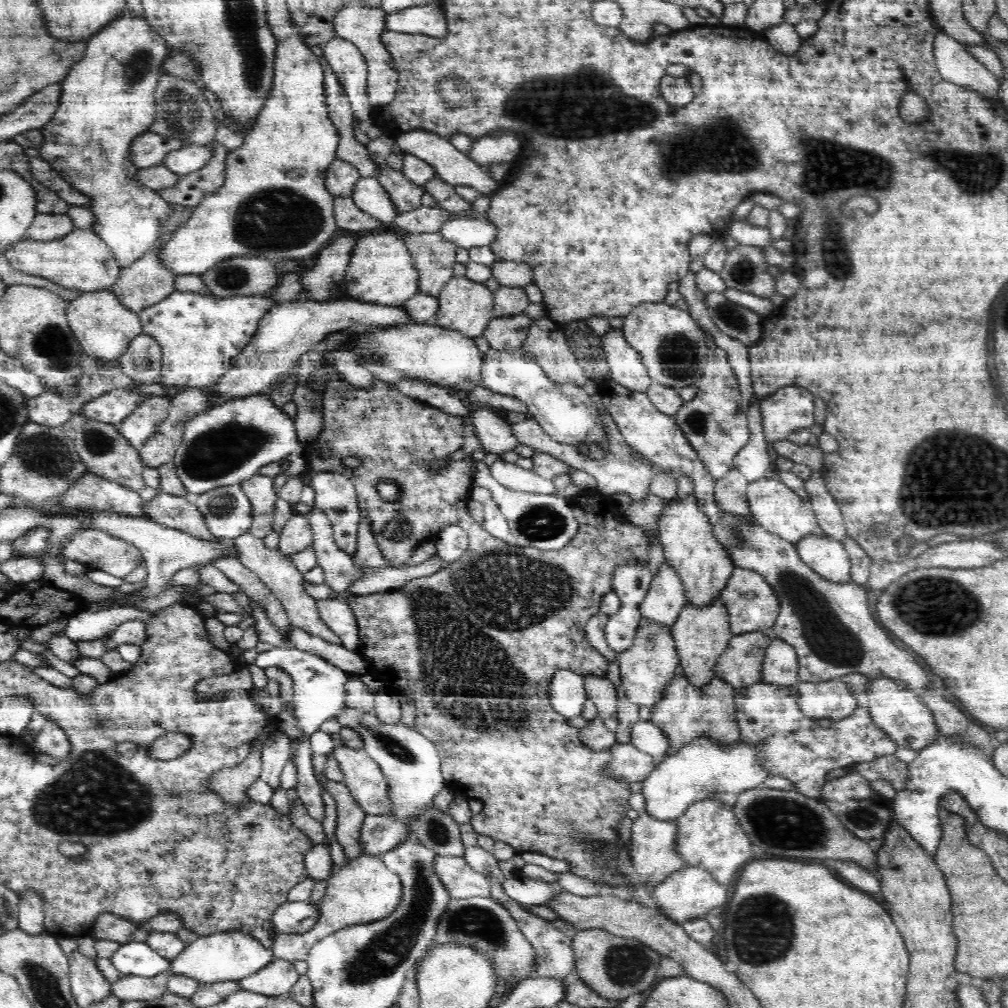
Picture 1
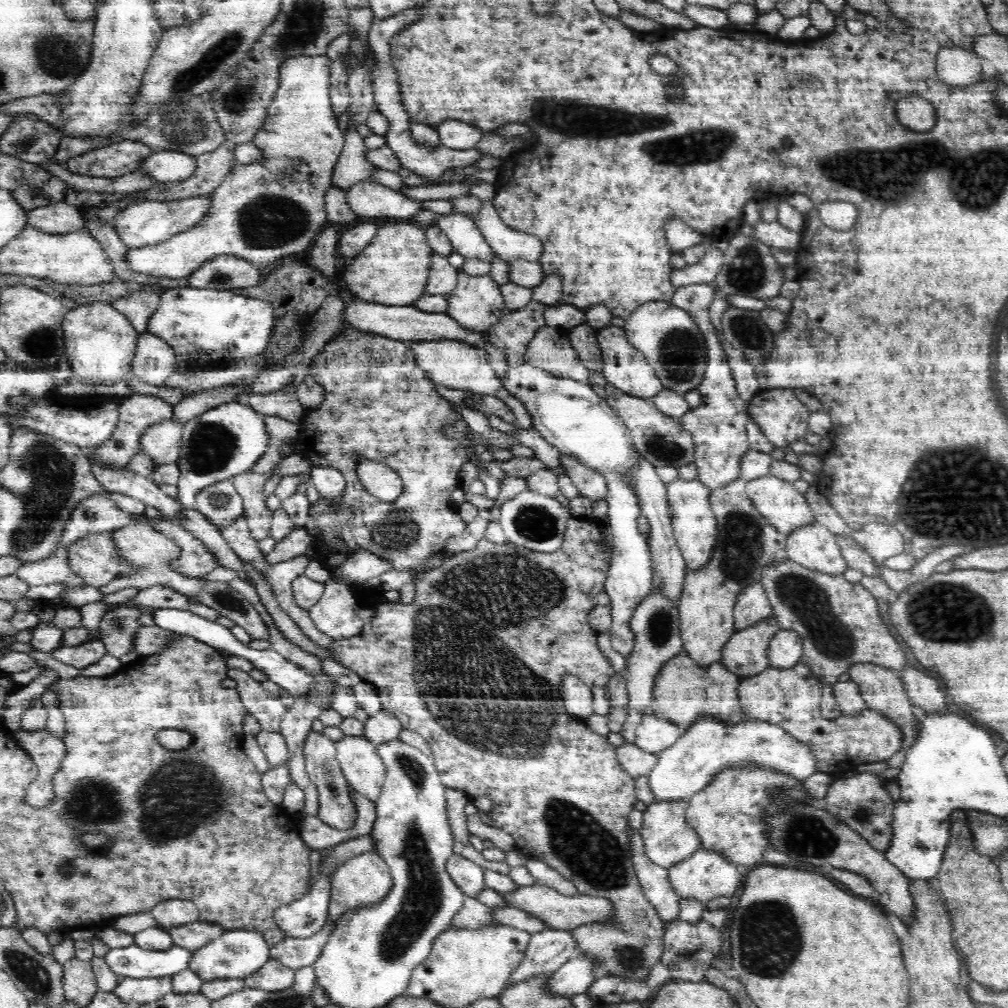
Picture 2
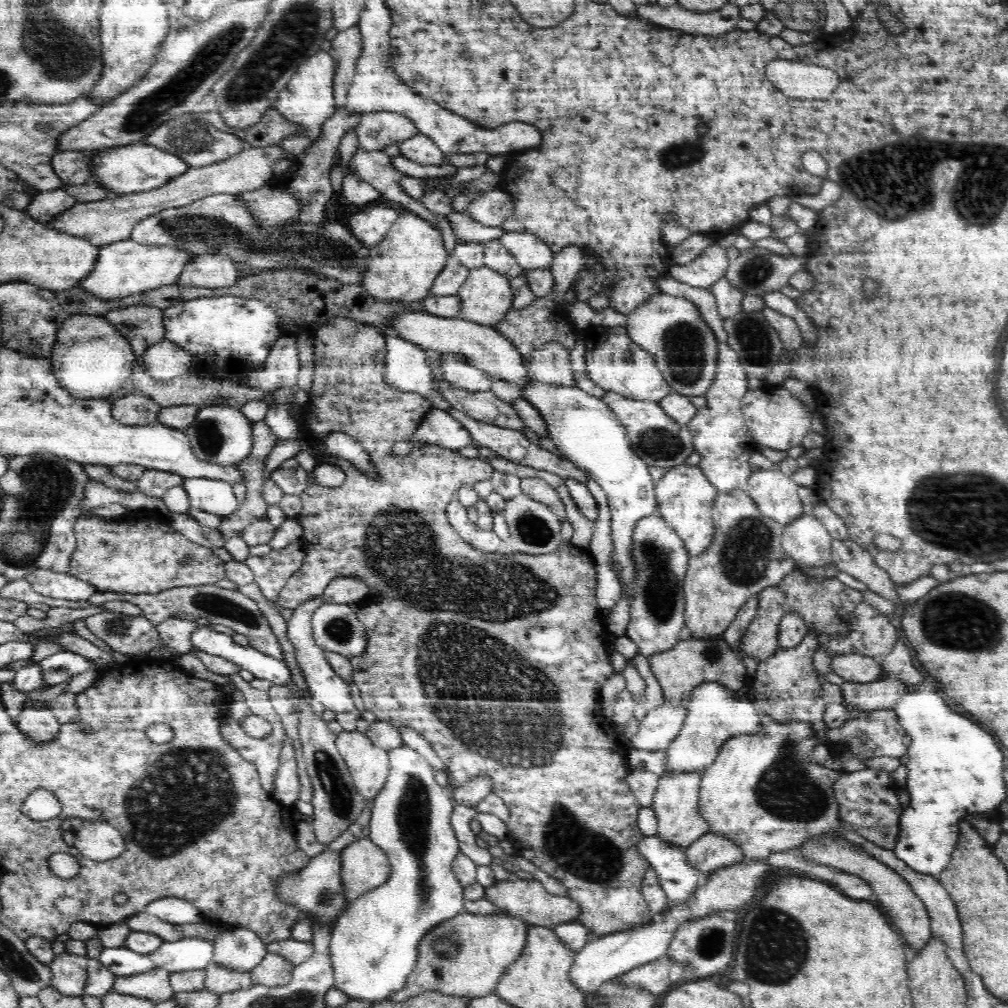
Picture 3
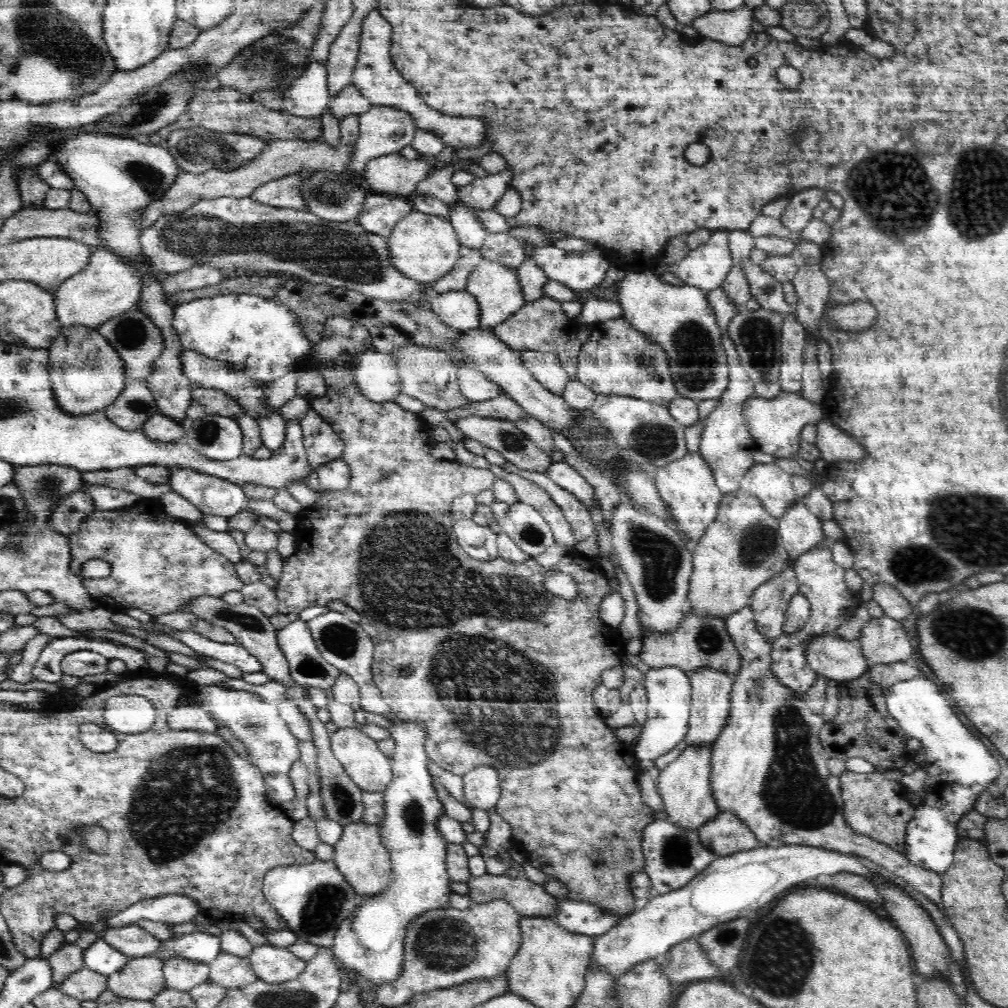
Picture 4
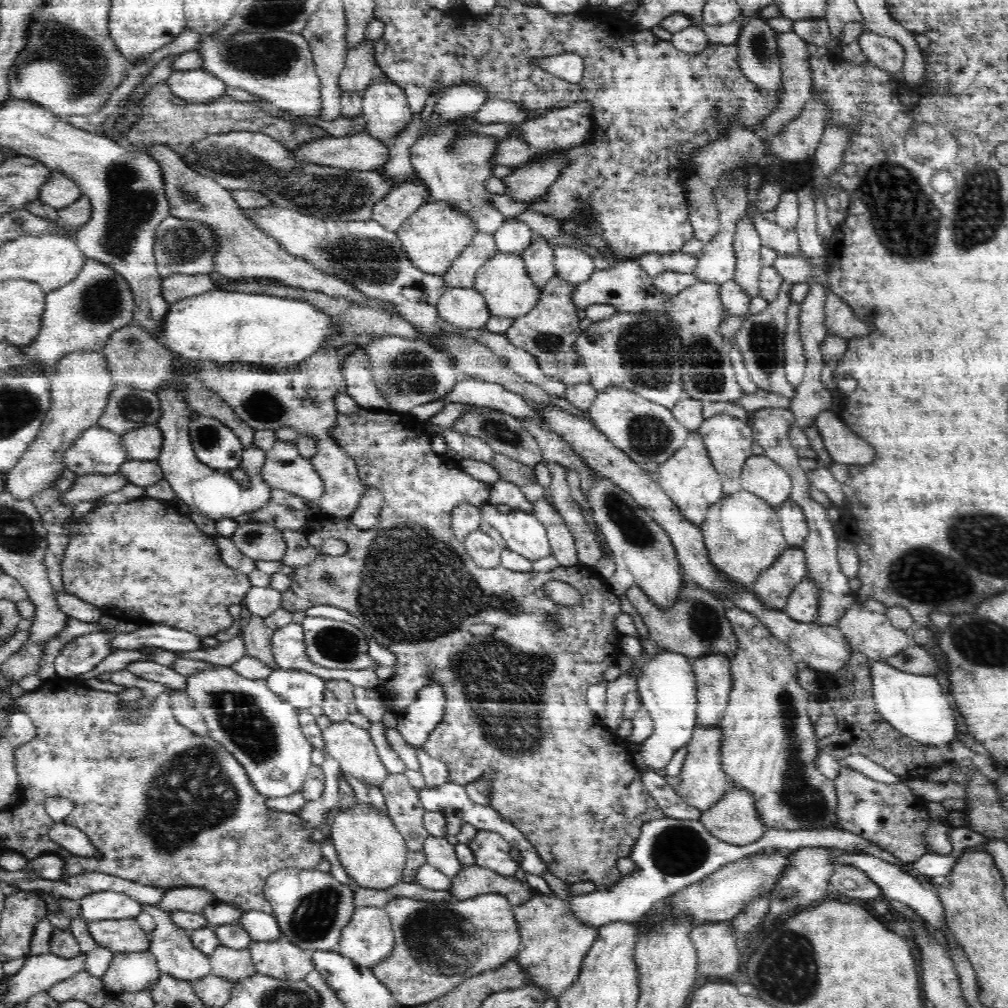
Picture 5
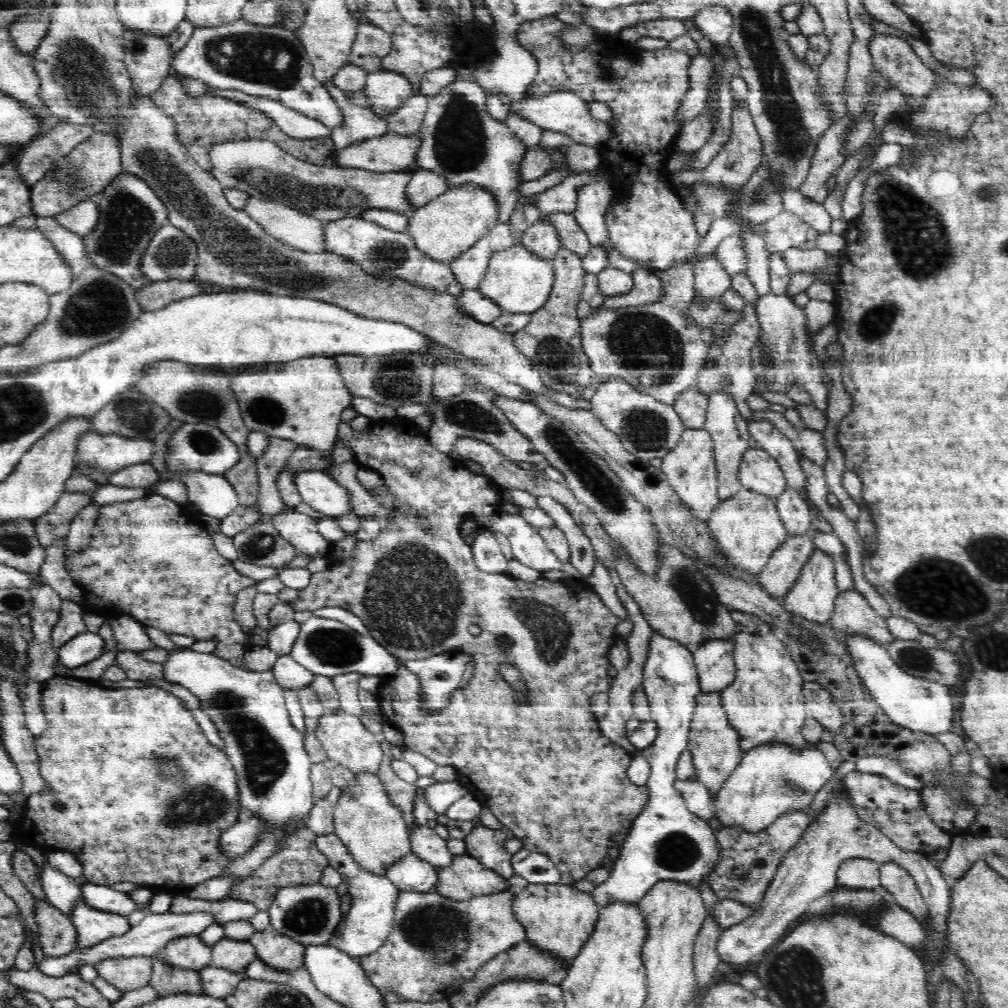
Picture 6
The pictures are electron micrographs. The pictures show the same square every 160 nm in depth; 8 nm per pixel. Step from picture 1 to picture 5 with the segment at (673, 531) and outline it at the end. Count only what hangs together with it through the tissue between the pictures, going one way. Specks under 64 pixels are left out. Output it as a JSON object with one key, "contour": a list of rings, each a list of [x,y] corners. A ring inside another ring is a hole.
{"contour":[[[689,431],[689,437],[680,450],[676,450],[666,462],[659,464],[658,483],[680,512],[695,525],[700,526],[706,518],[707,510],[725,497],[720,475],[714,468],[704,439],[698,431]]]}

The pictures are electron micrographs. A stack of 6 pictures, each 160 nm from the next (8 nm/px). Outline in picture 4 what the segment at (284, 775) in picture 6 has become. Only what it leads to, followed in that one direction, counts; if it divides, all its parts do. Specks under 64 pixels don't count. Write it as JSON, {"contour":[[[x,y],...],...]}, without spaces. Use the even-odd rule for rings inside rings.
{"contour":[[[217,684],[193,686],[190,693],[211,714],[217,724],[223,724],[235,738],[238,738],[244,745],[239,746],[241,754],[263,776],[288,775],[294,762],[300,761],[299,745],[302,742],[290,733],[290,727],[280,717],[280,711],[275,704],[262,700],[262,697],[254,692],[239,692]],[[170,894],[146,899],[128,906],[124,910],[112,915],[108,920],[108,927],[119,927],[132,924],[142,919],[166,923],[167,925],[193,922],[201,914],[200,906],[194,899]]]}

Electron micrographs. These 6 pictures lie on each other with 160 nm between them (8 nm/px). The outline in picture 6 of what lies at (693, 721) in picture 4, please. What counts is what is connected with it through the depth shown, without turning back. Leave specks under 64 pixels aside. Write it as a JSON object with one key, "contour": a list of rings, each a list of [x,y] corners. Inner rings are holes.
{"contour":[[[710,640],[693,648],[700,690],[721,692],[735,680],[735,641]]]}

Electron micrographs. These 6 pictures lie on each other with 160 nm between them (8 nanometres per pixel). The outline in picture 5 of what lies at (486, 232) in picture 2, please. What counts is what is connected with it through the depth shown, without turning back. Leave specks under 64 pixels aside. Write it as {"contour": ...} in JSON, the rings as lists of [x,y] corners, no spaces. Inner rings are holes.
{"contour":[[[554,246],[556,264],[556,275],[562,279],[579,285],[589,279],[596,272],[594,261],[591,256],[583,250],[569,246]]]}

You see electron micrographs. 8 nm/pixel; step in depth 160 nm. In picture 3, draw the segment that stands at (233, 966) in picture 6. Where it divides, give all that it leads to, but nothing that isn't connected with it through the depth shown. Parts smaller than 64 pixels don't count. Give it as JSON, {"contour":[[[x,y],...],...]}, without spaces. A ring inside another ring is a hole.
{"contour":[[[210,963],[206,968],[204,988],[214,994],[233,993],[250,988],[252,975],[248,971],[238,971],[218,963]]]}

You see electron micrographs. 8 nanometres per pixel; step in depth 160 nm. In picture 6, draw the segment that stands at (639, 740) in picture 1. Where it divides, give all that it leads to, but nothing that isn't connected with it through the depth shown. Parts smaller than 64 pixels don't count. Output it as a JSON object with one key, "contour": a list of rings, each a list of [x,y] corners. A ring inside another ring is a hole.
{"contour":[[[660,633],[651,639],[649,654],[643,671],[642,689],[646,691],[652,721],[658,727],[658,736],[651,746],[640,751],[640,754],[651,766],[651,773],[647,782],[649,802],[634,819],[632,828],[630,828],[624,843],[620,846],[619,856],[613,861],[613,867],[606,882],[598,885],[590,893],[592,899],[598,904],[598,908],[605,907],[612,901],[636,905],[660,881],[680,881],[700,890],[705,874],[710,874],[718,862],[719,848],[715,830],[685,807],[682,795],[674,787],[674,782],[677,780],[675,770],[680,756],[689,745],[689,730],[696,706],[696,696],[701,691],[693,654],[692,647],[684,647],[682,644],[666,638],[666,636],[661,636]]]}

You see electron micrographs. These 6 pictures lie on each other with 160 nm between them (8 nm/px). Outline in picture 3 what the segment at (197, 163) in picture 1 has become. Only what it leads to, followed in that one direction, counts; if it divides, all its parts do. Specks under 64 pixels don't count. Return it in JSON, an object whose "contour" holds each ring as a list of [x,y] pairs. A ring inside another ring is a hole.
{"contour":[[[142,143],[112,149],[98,149],[98,154],[92,156],[90,165],[92,165],[94,181],[101,184],[104,189],[108,189],[112,197],[149,192],[188,173],[190,168],[177,155]]]}

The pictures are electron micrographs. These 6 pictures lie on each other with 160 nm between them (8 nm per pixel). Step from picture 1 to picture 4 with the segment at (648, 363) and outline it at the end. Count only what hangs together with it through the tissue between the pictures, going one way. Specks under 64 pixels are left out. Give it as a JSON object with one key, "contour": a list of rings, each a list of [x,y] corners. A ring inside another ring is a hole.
{"contour":[[[651,271],[627,272],[619,282],[615,292],[615,302],[623,310],[623,318],[636,329],[644,334],[650,342],[658,344],[666,351],[668,366],[672,380],[674,381],[679,396],[691,398],[696,402],[719,398],[724,394],[730,382],[730,369],[722,339],[724,335],[718,326],[714,309],[706,297],[707,291],[686,284],[665,283],[659,274]]]}

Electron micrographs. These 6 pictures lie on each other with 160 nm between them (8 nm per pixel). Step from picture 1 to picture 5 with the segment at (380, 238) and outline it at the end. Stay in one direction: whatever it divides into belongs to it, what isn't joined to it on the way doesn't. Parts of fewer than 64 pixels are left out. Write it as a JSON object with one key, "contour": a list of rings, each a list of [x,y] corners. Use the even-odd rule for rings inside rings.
{"contour":[[[429,201],[415,214],[410,215],[396,234],[402,241],[406,257],[427,274],[443,276],[453,266],[455,258],[468,246],[476,234],[476,223],[446,202]]]}

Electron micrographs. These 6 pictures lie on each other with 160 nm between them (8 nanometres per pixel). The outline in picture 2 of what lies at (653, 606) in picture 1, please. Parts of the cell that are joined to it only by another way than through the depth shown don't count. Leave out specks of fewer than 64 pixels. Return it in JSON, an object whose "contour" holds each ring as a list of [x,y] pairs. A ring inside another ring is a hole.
{"contour":[[[641,456],[638,457],[640,457],[640,462],[632,470],[632,485],[634,485],[636,495],[640,499],[640,510],[648,519],[648,525],[650,525],[648,544],[652,553],[653,573],[657,579],[660,591],[676,603],[679,599],[679,594],[683,591],[687,570],[684,555],[680,552],[674,538],[674,527],[672,527],[670,513],[668,513],[667,488],[664,482],[656,475],[655,466],[646,462]]]}

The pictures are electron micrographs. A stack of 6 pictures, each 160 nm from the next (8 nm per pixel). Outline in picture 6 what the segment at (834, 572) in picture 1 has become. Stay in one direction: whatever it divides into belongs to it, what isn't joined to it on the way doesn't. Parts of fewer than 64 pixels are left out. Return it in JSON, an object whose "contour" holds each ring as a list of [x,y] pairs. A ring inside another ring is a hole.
{"contour":[[[787,487],[774,501],[788,534],[806,535],[811,529],[811,512],[804,495]]]}

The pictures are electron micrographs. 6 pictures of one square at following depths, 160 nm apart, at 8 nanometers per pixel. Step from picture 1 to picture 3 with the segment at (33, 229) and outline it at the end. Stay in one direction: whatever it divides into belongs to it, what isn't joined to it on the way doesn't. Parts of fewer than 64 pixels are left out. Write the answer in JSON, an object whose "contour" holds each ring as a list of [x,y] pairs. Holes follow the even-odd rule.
{"contour":[[[57,189],[38,194],[34,200],[29,202],[24,213],[44,224],[46,221],[64,215],[66,210],[70,210],[76,204],[76,199],[68,192],[65,192],[64,189]]]}

